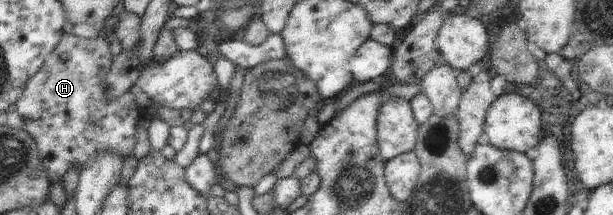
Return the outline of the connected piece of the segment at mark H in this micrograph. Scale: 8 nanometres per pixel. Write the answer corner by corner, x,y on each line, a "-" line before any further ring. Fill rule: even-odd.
65,34
54,51
46,58
42,68
26,82
24,90
16,103
18,114
24,118
25,132
35,139
38,156
46,168
50,186
62,182
67,170
78,166
80,172
98,156
98,152
112,152
124,160
132,156
136,145
136,125
140,119
140,110
135,101
135,90
128,90
116,100
106,98
106,76
112,68
113,58
110,44
102,37
78,37

